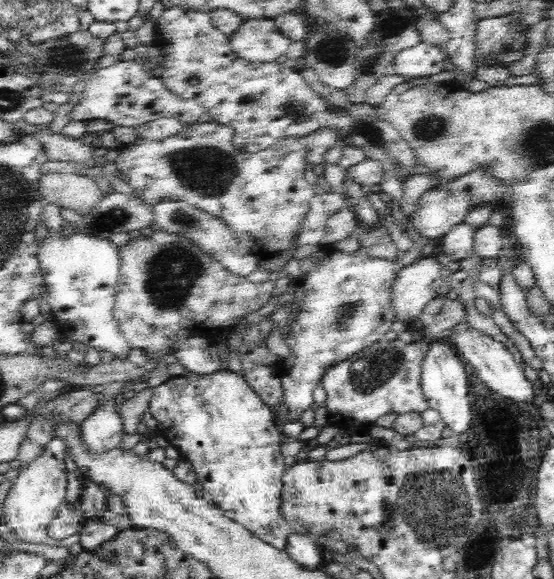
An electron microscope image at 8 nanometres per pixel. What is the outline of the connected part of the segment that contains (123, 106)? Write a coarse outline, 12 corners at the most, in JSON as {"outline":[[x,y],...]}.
{"outline":[[141,58],[88,77],[72,120],[184,124],[206,113],[175,97]]}

